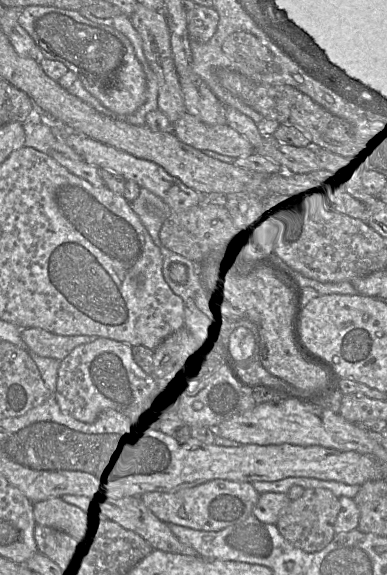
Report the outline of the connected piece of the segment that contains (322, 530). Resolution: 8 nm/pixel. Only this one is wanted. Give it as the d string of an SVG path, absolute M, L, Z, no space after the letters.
M307 488L281 512L276 526L295 547L314 553L324 549L334 538L335 522L340 511L339 498L324 488Z

